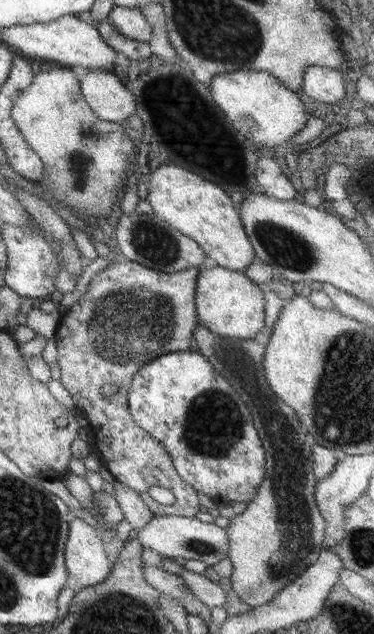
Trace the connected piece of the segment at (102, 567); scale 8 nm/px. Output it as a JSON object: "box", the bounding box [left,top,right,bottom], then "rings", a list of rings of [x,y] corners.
{"box":[65,517,112,593],"rings":[[[72,517],[65,548],[68,570],[66,587],[76,593],[85,586],[103,582],[112,569],[105,547],[98,532],[99,527],[87,524],[83,519]]]}

